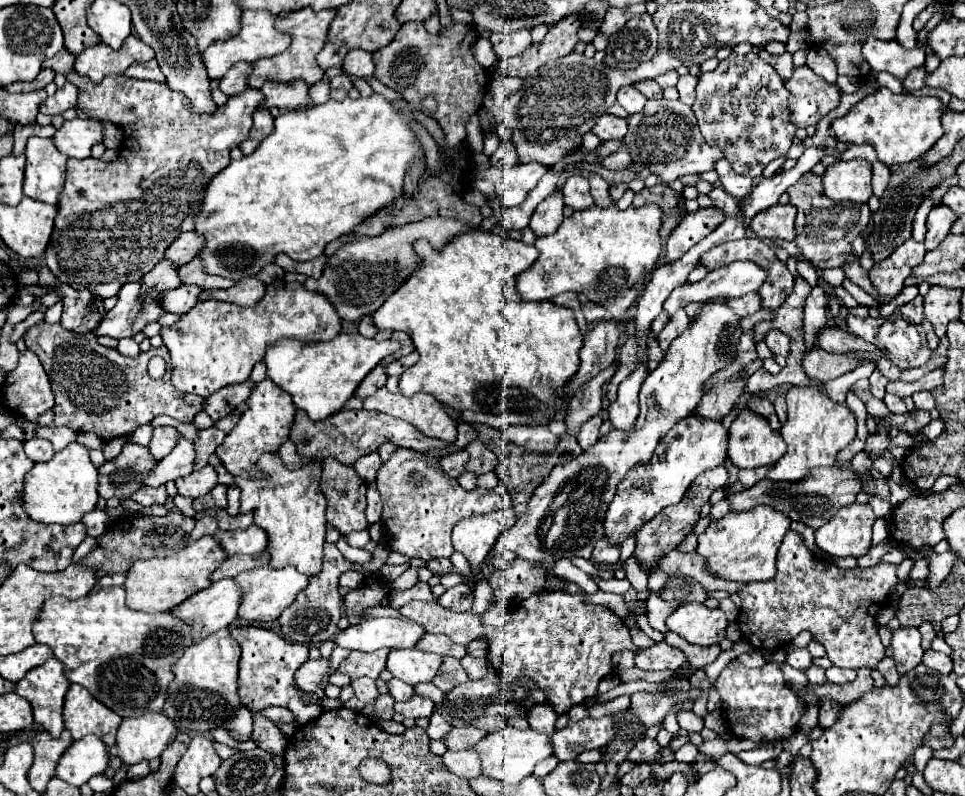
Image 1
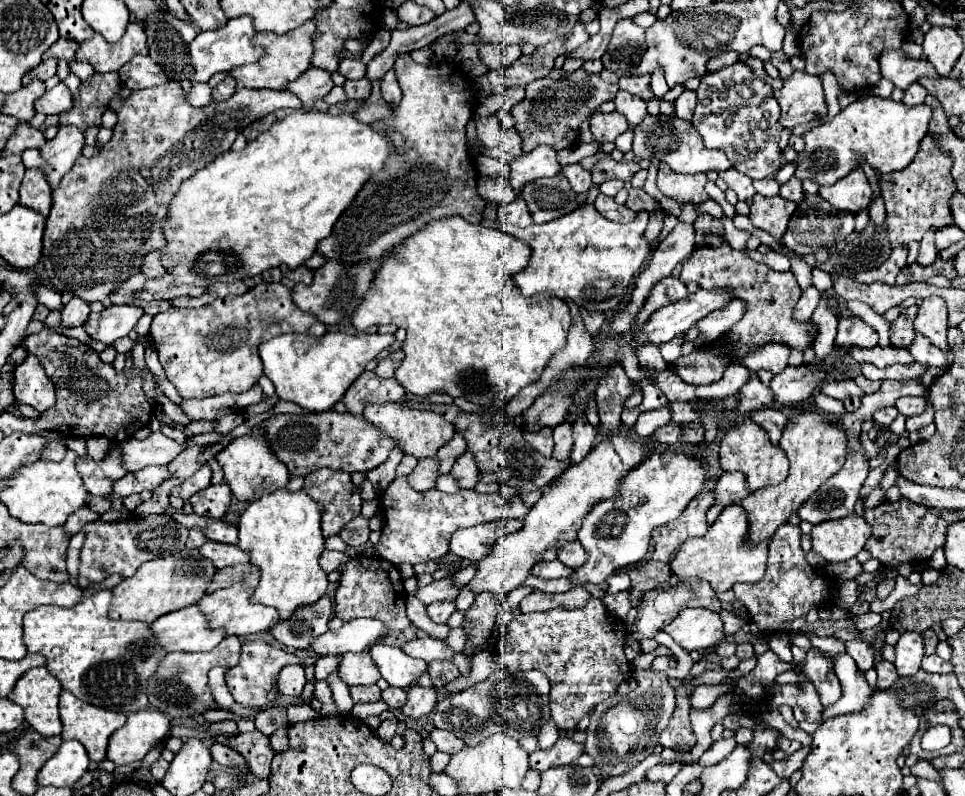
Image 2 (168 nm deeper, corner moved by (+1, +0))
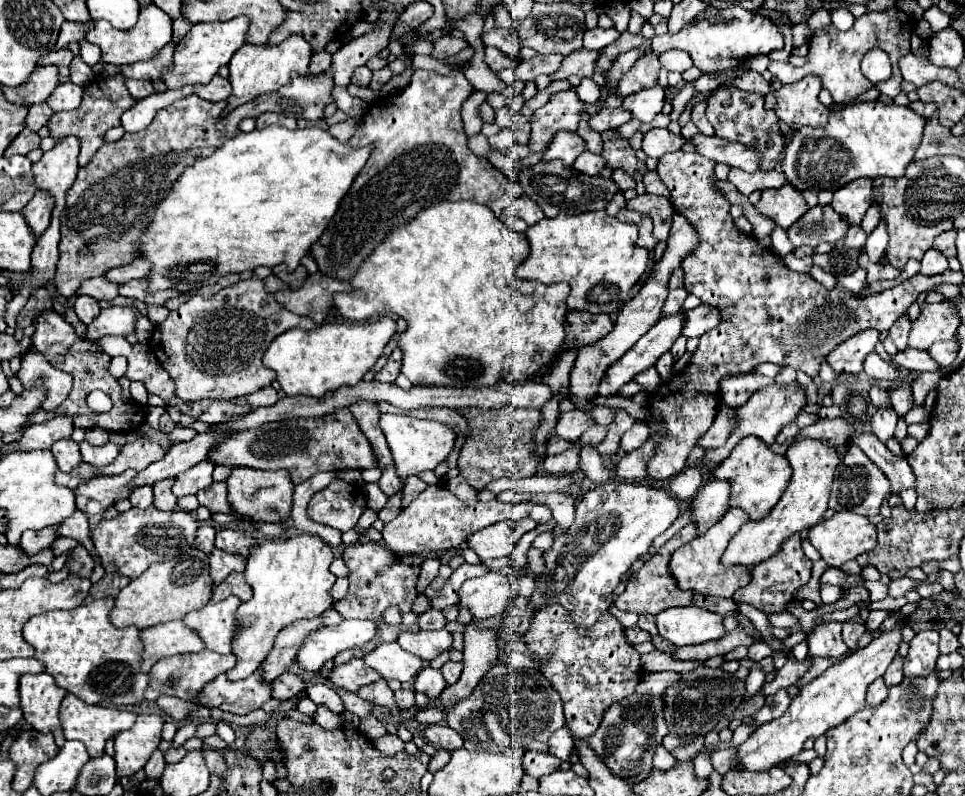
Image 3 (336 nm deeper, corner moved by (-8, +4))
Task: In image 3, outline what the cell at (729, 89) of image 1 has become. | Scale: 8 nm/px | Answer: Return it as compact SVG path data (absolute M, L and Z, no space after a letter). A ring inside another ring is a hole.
M731 86L717 88L711 94L713 98L709 98L707 102L707 120L715 128L715 136L725 138L725 140L735 140L735 142L741 142L743 146L749 146L751 150L757 150L761 154L761 170L765 172L775 170L787 144L779 130L777 114L765 108L765 96L749 94L743 90L733 90Z

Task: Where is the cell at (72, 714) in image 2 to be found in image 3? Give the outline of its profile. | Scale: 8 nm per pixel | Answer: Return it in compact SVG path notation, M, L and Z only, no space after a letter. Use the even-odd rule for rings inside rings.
M67 694L63 704L61 704L61 712L59 712L61 724L63 724L63 734L67 740L79 740L85 744L87 752L91 758L105 754L105 744L109 738L113 738L117 732L121 730L129 730L135 720L137 714L135 712L127 712L127 710L117 710L117 708L105 708L105 706L95 706L95 704L87 704L81 702L81 698L77 698L75 694Z

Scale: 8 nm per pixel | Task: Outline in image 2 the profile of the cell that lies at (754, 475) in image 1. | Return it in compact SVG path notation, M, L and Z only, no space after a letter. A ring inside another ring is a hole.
M726 472L722 474L716 484L714 484L714 504L708 510L708 524L712 524L720 512L730 506L730 504L738 504L742 498L748 496L748 486L744 486L744 474L736 474L736 472Z

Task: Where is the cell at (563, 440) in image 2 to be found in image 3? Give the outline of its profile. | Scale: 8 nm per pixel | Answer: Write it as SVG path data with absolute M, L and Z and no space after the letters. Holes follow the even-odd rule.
M571 446L569 450L557 454L557 456L547 456L543 460L543 468L547 474L561 476L561 474L573 474L579 468L579 448Z

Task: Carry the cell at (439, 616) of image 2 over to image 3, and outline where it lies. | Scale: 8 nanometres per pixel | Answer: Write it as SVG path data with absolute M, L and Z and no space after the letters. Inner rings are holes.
M429 608L427 612L423 612L419 616L419 628L421 630L439 630L439 628L445 628L447 620L443 616L443 610L439 608Z

